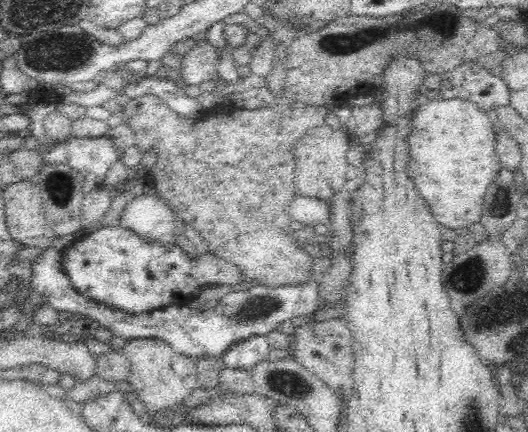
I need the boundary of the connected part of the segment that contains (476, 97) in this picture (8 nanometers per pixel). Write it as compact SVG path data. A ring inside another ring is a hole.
M470 60L462 62L441 75L442 81L439 86L439 98L464 99L478 105L483 111L492 110L498 106L509 104L509 88L501 79L496 70L487 67L482 60Z

